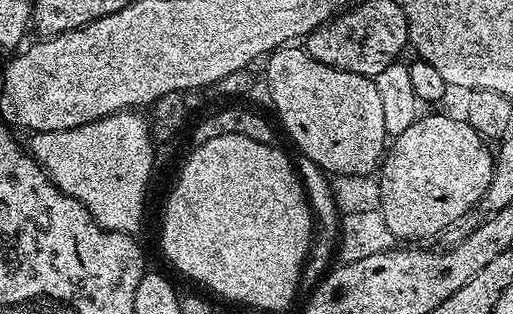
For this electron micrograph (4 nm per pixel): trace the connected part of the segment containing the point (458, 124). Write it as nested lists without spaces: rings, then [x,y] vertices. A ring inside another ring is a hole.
[[[432,113],[429,117],[420,115],[410,127],[406,127],[406,131],[393,136],[387,146],[378,169],[381,193],[379,210],[394,237],[401,242],[420,243],[423,237],[443,234],[458,218],[473,212],[488,190],[494,172],[493,150],[484,146],[487,145],[485,138],[474,131],[467,120],[457,117],[447,117],[444,113]]]

